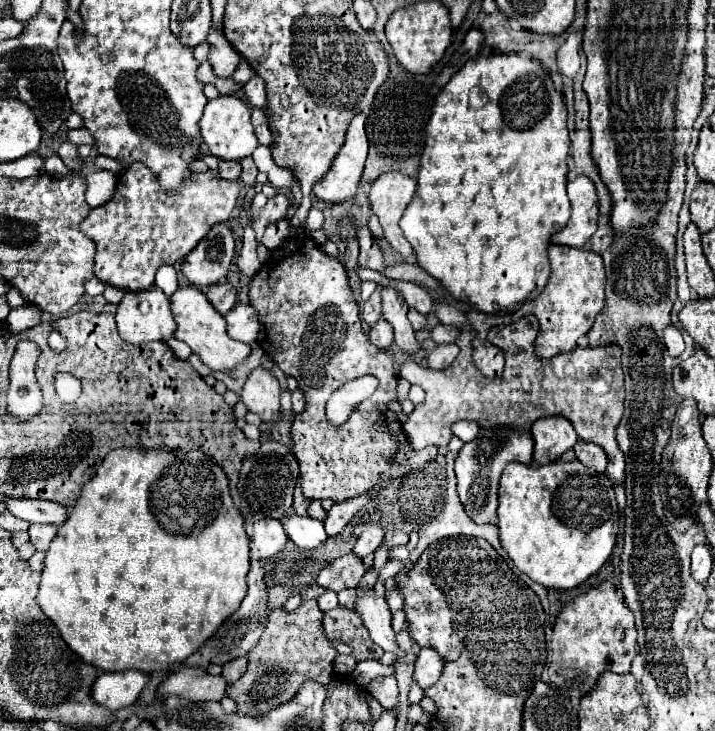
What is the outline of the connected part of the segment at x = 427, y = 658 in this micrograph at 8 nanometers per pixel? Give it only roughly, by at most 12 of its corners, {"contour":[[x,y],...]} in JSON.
{"contour":[[421,649],[415,681],[421,689],[435,685],[443,671],[435,649]]}

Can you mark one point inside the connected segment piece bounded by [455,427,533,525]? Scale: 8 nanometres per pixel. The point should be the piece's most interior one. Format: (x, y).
(480, 462)

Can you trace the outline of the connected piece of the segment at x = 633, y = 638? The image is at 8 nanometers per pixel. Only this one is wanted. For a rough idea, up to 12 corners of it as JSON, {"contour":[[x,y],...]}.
{"contour":[[603,581],[561,609],[551,683],[581,699],[629,673],[635,617]]}

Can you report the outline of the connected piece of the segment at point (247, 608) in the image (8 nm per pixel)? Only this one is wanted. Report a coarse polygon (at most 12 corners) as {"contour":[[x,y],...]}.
{"contour":[[251,559],[241,607],[183,665],[247,655],[267,625],[267,585]]}

